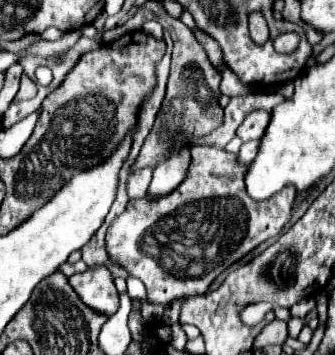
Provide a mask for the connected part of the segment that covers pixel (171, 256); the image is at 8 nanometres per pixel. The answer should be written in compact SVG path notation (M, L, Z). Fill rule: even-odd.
M193 144L191 146L191 168L187 178L167 196L161 198L139 198L129 200L125 212L117 216L105 238L105 248L109 258L115 260L115 264L123 266L129 276L139 278L147 288L147 298L153 304L169 304L177 298L189 298L197 294L205 294L211 286L211 282L227 270L231 264L241 260L245 254L249 254L253 248L263 244L269 238L279 236L287 220L291 218L291 210L295 204L297 190L285 188L285 192L279 192L273 196L273 200L257 202L245 192L245 168L247 164L241 164L237 160L237 154L229 154L223 148L217 146L205 146L205 144ZM183 224L201 224L197 234L183 228ZM185 236L215 236L213 240L197 244L197 238L187 240Z

